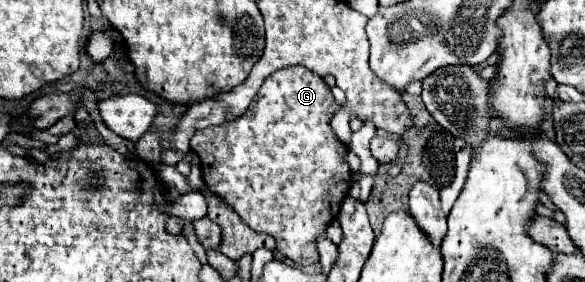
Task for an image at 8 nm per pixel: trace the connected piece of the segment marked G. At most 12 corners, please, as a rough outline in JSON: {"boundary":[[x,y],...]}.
{"boundary":[[303,66],[195,132],[205,186],[299,266],[353,184]]}

